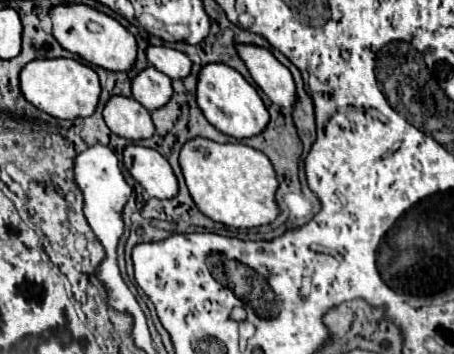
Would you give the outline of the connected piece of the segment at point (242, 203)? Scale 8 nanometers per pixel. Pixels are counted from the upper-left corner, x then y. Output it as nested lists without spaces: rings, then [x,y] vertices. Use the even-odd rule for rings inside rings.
[[[190,138],[182,146],[178,162],[192,200],[208,218],[234,228],[252,228],[270,224],[278,216],[274,202],[278,180],[270,160],[260,150],[246,144],[218,144],[208,138]]]

